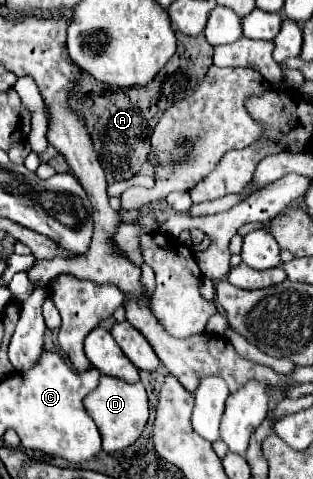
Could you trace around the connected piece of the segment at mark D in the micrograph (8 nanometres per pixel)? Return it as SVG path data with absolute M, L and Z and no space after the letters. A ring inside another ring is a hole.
M100 376L98 388L94 388L84 398L84 408L90 414L90 418L96 422L100 434L102 434L102 450L104 452L120 452L128 446L132 446L146 422L148 422L148 396L142 382L128 384L126 380L116 380L114 376Z

